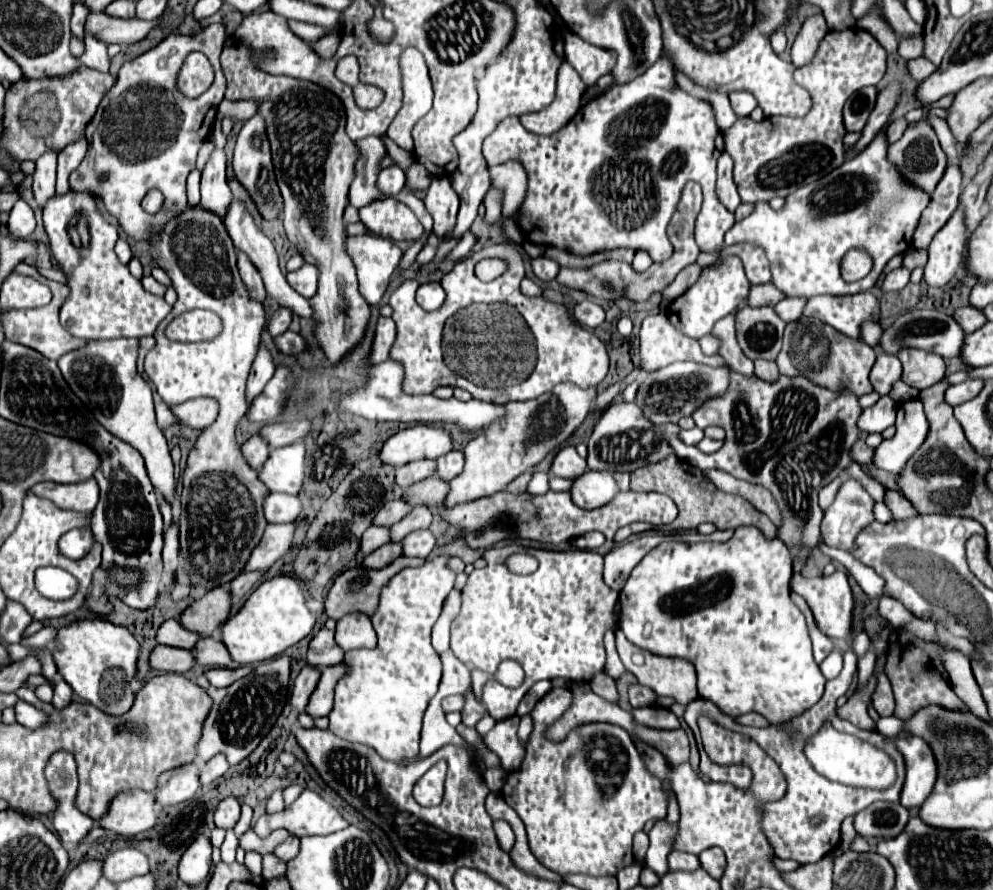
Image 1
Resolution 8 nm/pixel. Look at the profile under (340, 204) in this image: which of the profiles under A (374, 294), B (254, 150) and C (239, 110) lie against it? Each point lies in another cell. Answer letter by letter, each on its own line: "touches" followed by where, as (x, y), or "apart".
A: touches (355, 272)
B: touches (272, 162)
C: touches (246, 99)

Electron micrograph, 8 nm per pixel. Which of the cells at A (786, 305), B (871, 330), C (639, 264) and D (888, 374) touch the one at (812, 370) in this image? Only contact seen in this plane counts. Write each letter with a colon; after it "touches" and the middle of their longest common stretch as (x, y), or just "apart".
A: touches (795, 319)
B: touches (868, 345)
C: apart
D: touches (870, 372)

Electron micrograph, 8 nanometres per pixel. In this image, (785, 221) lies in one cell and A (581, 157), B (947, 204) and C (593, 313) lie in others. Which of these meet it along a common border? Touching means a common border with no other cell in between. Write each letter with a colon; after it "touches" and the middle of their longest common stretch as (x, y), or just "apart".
A: touches (726, 232)
B: touches (919, 219)
C: apart

